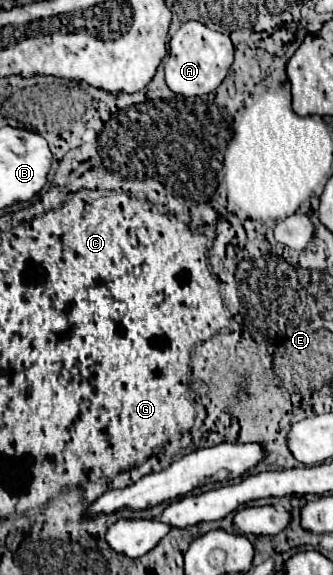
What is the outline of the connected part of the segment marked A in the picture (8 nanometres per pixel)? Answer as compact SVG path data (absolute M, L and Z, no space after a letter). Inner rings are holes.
M186 22L170 40L170 54L166 58L166 84L172 92L188 96L204 96L218 88L226 78L230 64L234 60L232 42L228 36L206 28L200 22Z

